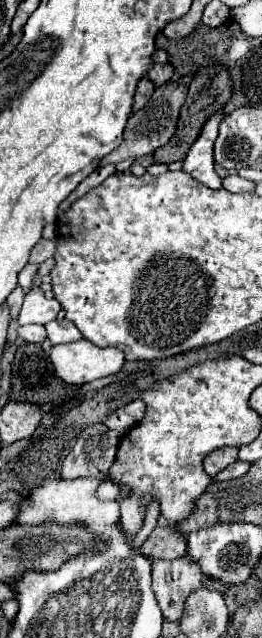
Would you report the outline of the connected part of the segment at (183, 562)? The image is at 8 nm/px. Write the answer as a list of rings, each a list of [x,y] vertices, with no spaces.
[[[177,558],[175,562],[151,562],[151,588],[165,620],[177,622],[183,614],[185,596],[199,586],[215,584],[211,578],[201,574],[199,566],[191,564],[189,558]]]

